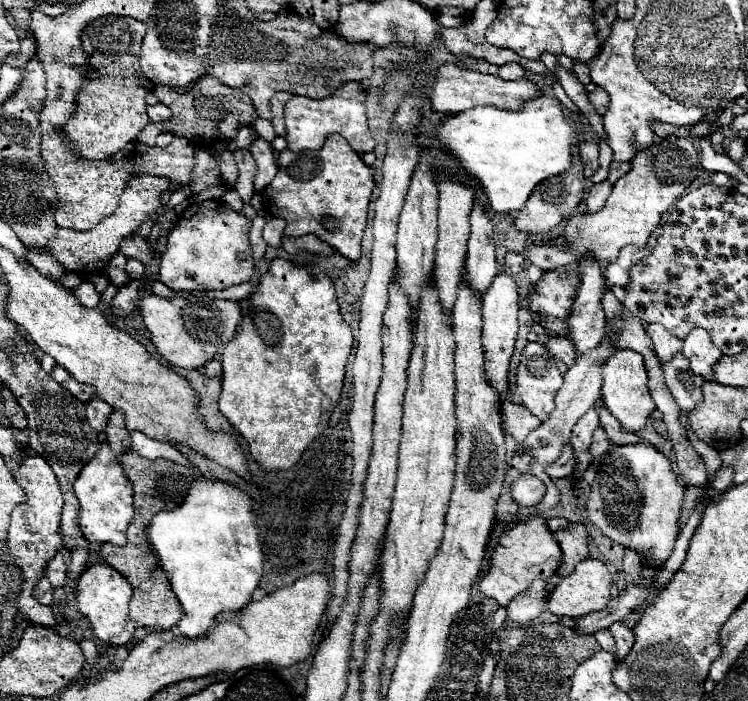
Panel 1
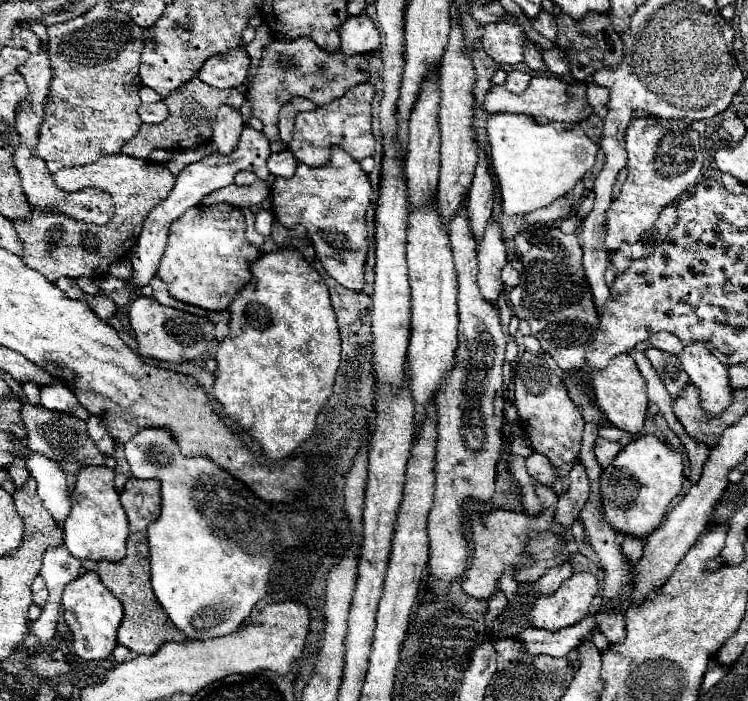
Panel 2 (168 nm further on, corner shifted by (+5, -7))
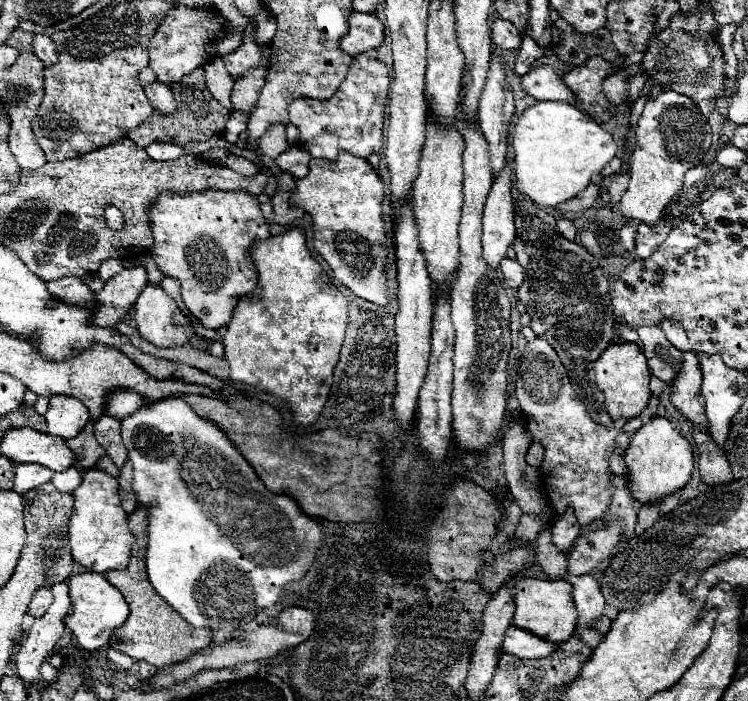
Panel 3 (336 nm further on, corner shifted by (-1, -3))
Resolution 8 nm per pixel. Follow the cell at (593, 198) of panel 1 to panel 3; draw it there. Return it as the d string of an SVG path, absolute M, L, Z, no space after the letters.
M560 219L560 221L556 223L556 227L558 227L558 231L560 231L562 237L574 241L574 237L576 237L576 227L574 227L574 223L572 223L570 219Z

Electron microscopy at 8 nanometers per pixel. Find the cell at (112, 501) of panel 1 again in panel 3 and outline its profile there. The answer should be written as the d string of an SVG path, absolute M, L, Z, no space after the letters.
M88 469L84 473L82 485L74 491L74 509L68 521L70 549L76 563L82 567L106 573L112 569L126 569L130 559L130 547L134 543L128 531L128 515L120 505L118 481L100 469Z

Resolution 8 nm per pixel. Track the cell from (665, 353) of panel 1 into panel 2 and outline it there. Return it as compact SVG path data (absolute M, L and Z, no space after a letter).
M660 331L660 333L654 333L650 339L648 339L648 343L652 345L652 347L656 347L656 349L660 349L660 351L666 351L666 353L672 353L672 355L680 355L680 351L682 351L682 341L676 337L676 335L672 335L672 333L666 333L666 331Z

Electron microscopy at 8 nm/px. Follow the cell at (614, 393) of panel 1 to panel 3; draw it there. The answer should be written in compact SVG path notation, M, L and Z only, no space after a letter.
M622 341L622 343L608 345L606 351L594 363L594 379L600 391L604 393L604 405L612 419L620 419L620 417L632 419L646 409L650 399L650 387L648 387L650 369L638 343Z

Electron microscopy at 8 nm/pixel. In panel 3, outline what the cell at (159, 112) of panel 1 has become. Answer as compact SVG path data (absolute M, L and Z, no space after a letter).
M154 81L154 83L148 85L144 91L146 91L152 107L158 109L160 113L168 115L168 113L172 113L172 111L176 109L176 101L174 101L172 91L170 91L168 85L164 85L164 83L160 83L160 81Z

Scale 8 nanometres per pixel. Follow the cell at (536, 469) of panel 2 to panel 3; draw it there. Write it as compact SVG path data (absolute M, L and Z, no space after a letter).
M532 441L530 449L526 453L526 463L532 465L532 467L540 467L542 459L544 459L544 447L538 441Z

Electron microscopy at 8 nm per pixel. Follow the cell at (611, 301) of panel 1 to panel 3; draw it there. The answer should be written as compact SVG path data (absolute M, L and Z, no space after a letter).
M698 427L692 431L698 453L700 453L700 461L698 461L698 469L702 479L708 485L722 485L732 481L732 469L728 459L724 457L724 453L718 449L718 445L712 441L712 437L708 433L702 433Z

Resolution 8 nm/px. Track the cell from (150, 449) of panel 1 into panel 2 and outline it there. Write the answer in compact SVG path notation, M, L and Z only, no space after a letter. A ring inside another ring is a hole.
M142 429L124 449L132 475L140 479L156 477L162 481L162 513L148 525L150 579L156 599L188 639L212 639L234 633L250 615L252 607L266 595L270 563L276 559L272 541L284 541L284 547L290 547L298 543L298 537L290 531L288 521L280 513L258 499L230 473L216 467L208 457L184 457L168 431ZM214 617L218 617L216 623L212 621Z

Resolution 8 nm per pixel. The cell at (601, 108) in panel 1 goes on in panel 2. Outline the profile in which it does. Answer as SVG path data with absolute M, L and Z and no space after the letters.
M592 83L588 85L588 103L592 107L592 113L598 115L600 119L606 117L606 103L608 103L606 97L608 97L608 93L604 87L596 87Z

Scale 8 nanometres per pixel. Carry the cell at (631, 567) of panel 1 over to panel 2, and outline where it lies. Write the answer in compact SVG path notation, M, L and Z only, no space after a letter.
M624 537L622 539L620 547L624 547L624 555L628 555L628 563L634 565L642 557L642 545L644 545L644 541L636 539L636 537Z

